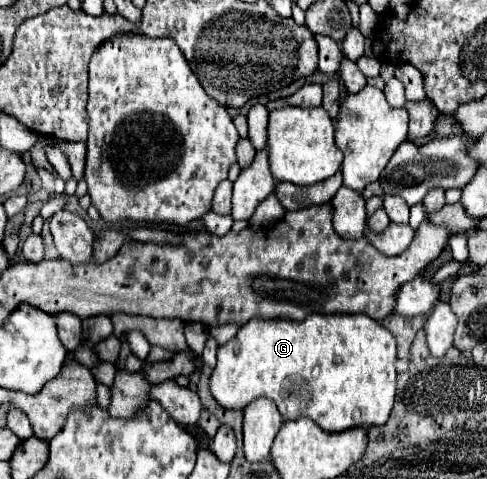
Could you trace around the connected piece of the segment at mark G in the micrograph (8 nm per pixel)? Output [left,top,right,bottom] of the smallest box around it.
[211,314,397,432]

